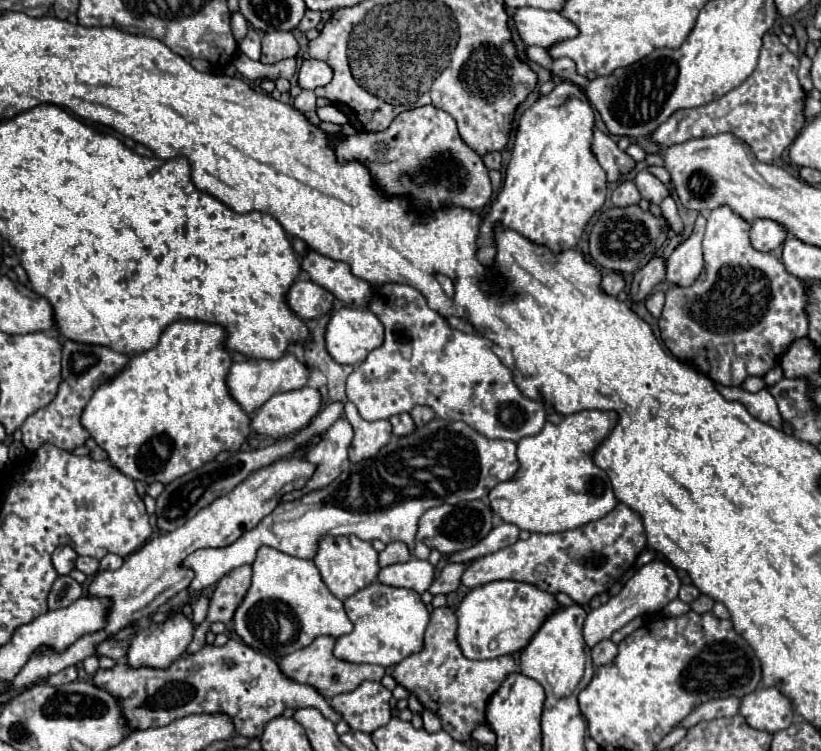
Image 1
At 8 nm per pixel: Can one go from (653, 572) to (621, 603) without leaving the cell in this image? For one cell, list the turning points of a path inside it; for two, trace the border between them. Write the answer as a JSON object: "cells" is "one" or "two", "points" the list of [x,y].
{"cells":"one","points":[[636,587]]}

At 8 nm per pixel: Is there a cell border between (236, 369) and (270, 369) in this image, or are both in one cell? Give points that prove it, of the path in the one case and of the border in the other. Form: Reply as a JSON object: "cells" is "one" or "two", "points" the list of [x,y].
{"cells":"one","points":[[253,368]]}

